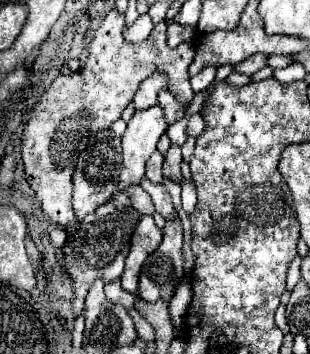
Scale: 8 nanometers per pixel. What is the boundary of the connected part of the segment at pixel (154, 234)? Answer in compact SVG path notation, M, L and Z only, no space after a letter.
M142 216L134 234L132 234L132 246L130 254L126 258L124 274L120 276L122 288L138 298L138 276L144 260L160 246L162 242L162 230L156 228L152 216Z

